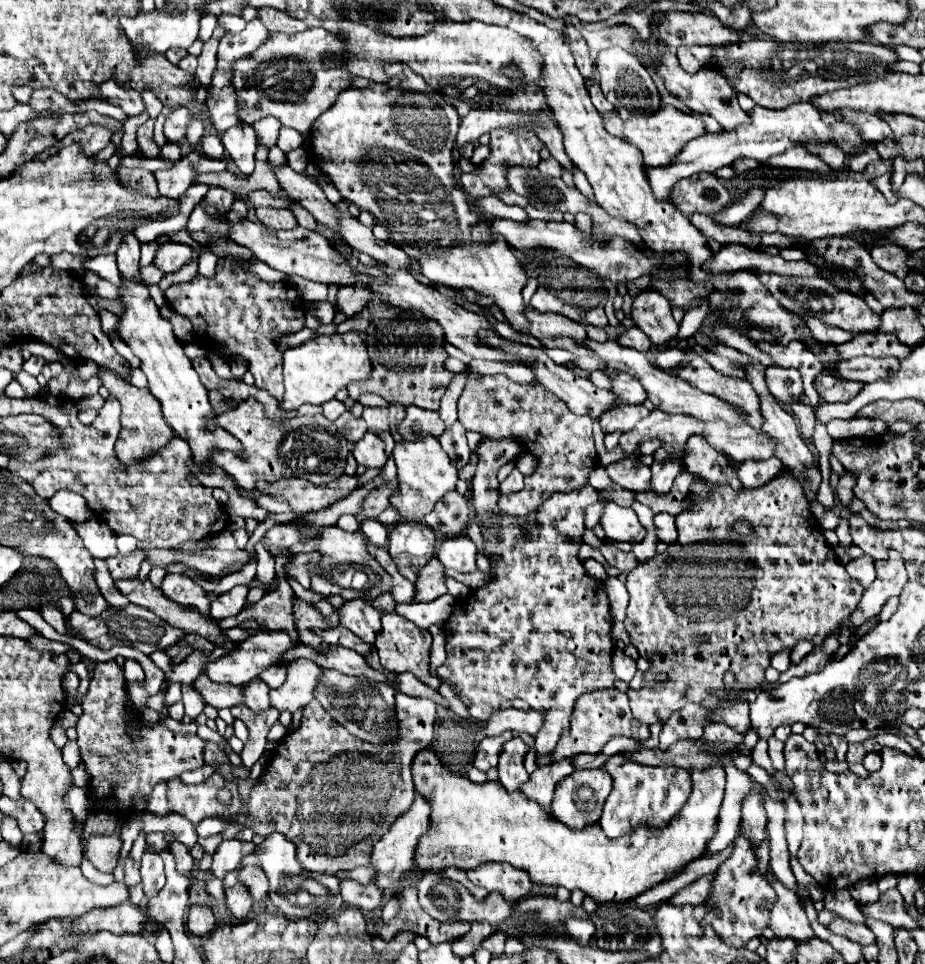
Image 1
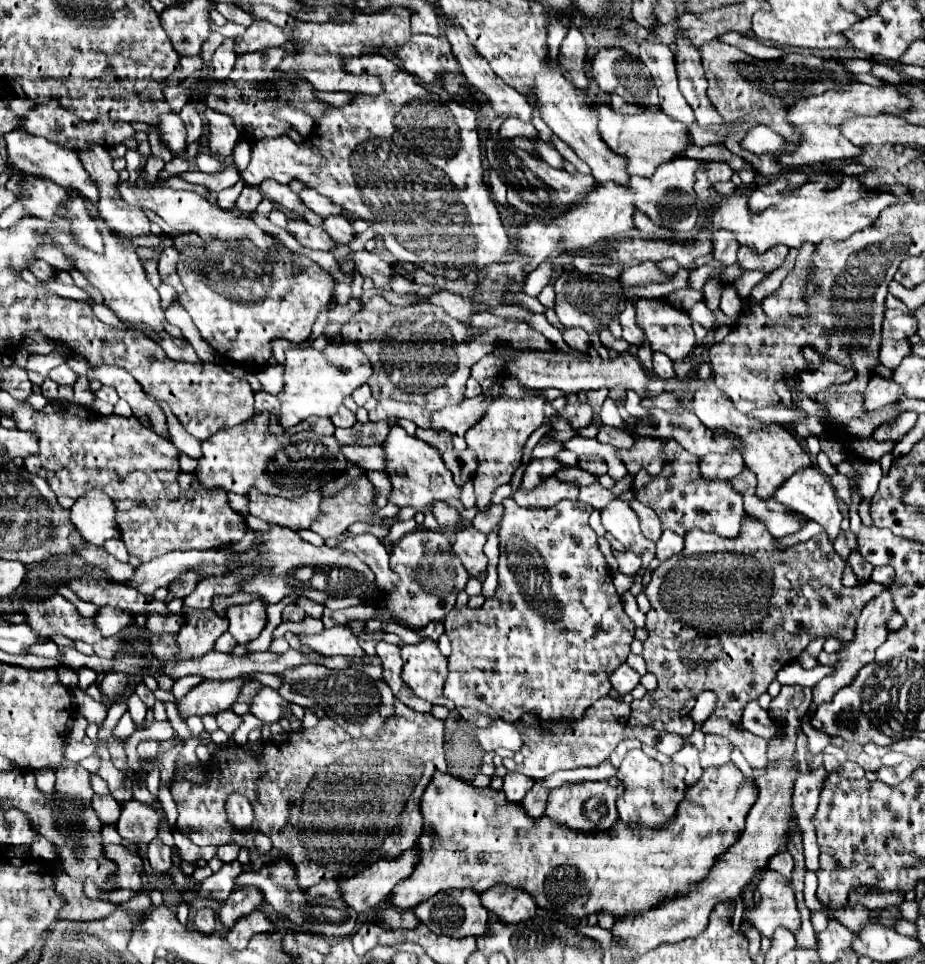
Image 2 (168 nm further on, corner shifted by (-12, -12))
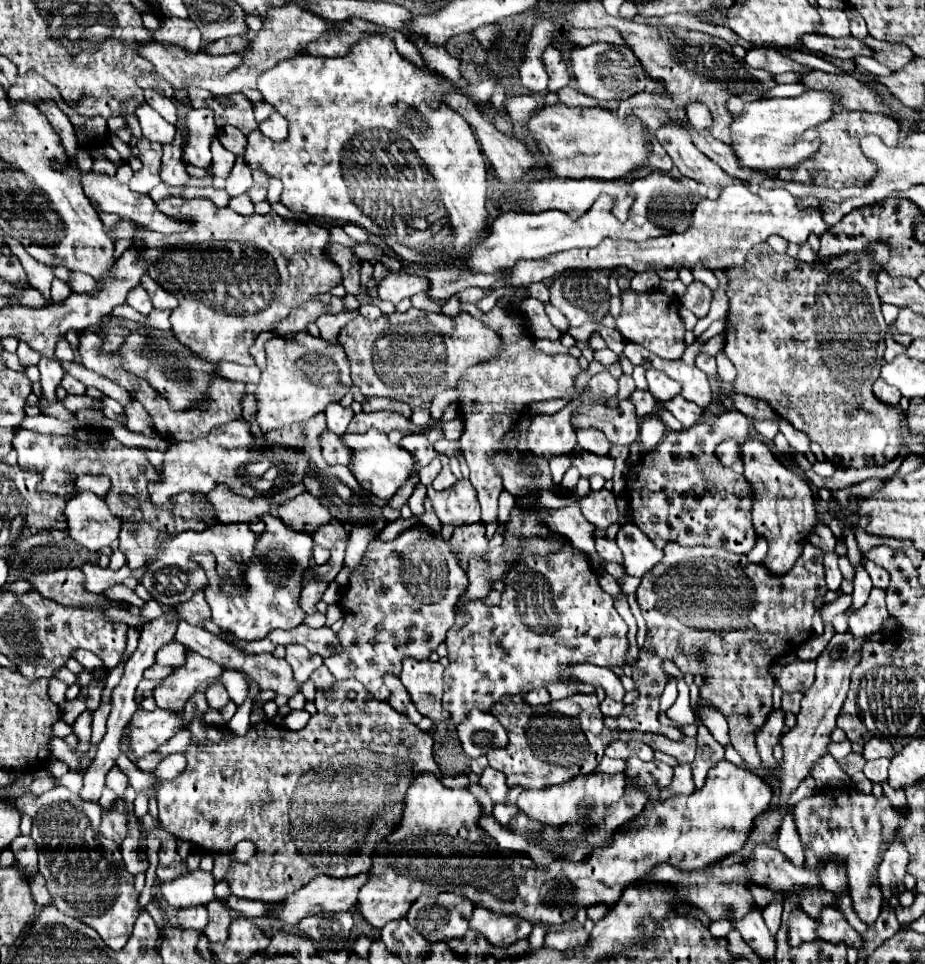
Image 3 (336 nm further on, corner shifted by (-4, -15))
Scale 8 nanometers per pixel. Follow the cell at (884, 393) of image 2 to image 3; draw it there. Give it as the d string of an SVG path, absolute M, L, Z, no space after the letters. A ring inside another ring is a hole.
M878 379L874 383L874 393L880 401L884 401L886 405L892 405L892 407L898 407L902 395L900 391L896 391L896 387L890 387L888 383L884 383L884 379Z

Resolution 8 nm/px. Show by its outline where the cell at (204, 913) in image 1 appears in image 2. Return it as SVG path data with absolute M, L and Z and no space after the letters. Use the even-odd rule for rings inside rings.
M210 908L198 910L196 918L194 918L194 924L196 924L198 932L214 934L214 930L216 930L216 914L214 914L214 910L210 910Z

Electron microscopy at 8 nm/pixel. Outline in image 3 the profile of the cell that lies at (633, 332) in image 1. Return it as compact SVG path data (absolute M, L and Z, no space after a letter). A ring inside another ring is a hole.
M648 369L646 371L646 379L648 379L648 385L650 385L652 395L660 403L666 403L666 401L670 401L670 399L674 399L676 395L682 393L682 385L676 383L674 379L670 379L668 375L664 375L658 369Z

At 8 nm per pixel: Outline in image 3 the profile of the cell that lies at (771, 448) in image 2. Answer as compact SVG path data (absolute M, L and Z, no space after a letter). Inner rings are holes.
M750 441L742 445L744 453L744 477L754 487L754 501L752 501L752 521L754 531L758 537L768 541L768 555L764 557L762 565L770 575L786 575L790 567L802 553L802 545L806 537L814 531L818 521L812 487L802 477L784 467L764 445L762 441Z

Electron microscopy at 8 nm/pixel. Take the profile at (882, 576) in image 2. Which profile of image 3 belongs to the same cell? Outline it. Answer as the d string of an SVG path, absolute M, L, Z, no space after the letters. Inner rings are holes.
M868 561L866 563L866 571L868 571L874 587L880 587L880 589L886 589L888 587L888 571L884 571L884 567L874 565L872 561Z

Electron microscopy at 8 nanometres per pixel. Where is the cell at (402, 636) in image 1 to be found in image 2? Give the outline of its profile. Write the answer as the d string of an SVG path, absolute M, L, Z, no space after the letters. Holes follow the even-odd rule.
M426 638L418 644L404 644L402 660L402 680L414 690L416 696L432 704L448 706L450 710L454 708L454 704L442 696L442 688L448 676L448 662L440 654L434 640Z

